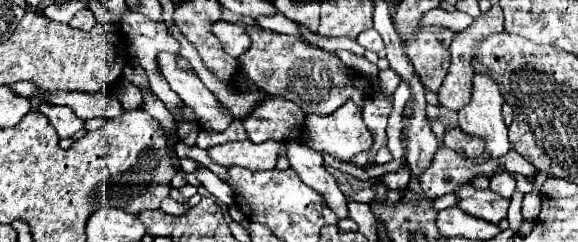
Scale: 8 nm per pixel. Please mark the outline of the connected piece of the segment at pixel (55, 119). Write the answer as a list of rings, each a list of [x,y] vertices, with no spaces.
[[[42,104],[38,108],[38,112],[48,118],[48,122],[54,126],[54,130],[58,132],[60,138],[70,138],[70,136],[74,136],[76,132],[82,130],[84,122],[80,118],[74,118],[74,112],[66,110],[66,106]]]

